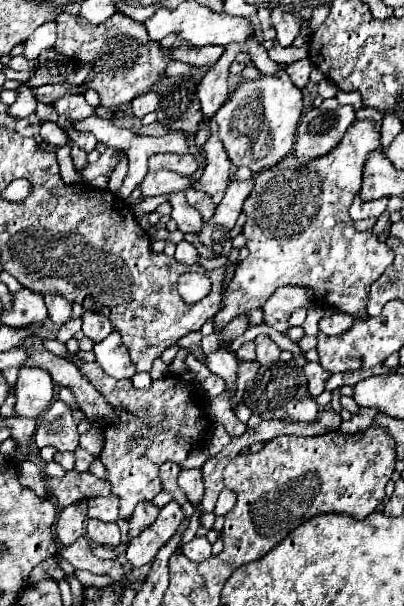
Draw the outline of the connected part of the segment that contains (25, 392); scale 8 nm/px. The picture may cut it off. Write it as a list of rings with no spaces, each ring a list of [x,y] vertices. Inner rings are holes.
[[[20,368],[16,382],[16,416],[40,416],[54,398],[54,384],[42,368]]]

